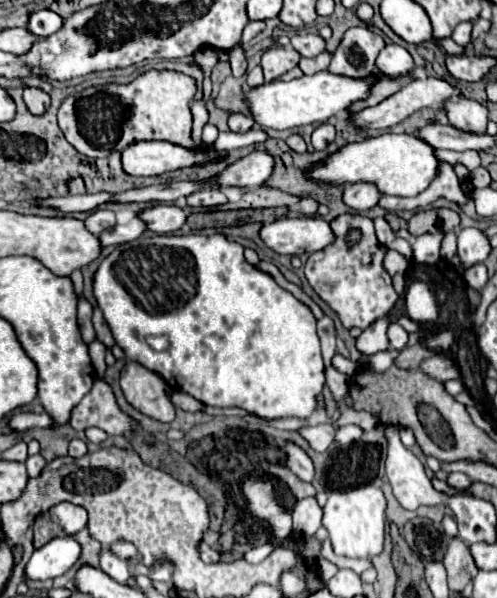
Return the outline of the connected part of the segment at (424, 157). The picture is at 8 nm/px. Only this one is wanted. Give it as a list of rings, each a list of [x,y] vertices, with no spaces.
[[[384,133],[374,139],[366,139],[362,143],[350,143],[344,149],[336,151],[328,157],[324,165],[314,165],[306,175],[316,181],[326,181],[332,185],[348,185],[358,181],[374,183],[384,195],[398,197],[416,197],[426,191],[434,177],[440,171],[442,161],[436,159],[434,149],[416,135],[394,135]]]

